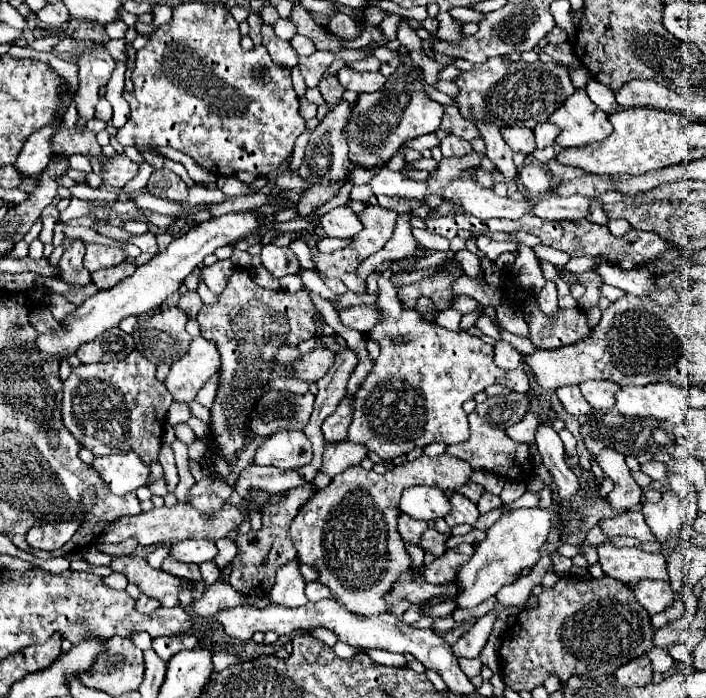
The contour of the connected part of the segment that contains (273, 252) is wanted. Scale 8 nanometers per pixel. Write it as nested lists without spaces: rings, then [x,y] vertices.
[[[264,245],[260,253],[262,265],[274,275],[274,277],[284,277],[288,273],[298,273],[300,263],[292,249],[288,247],[276,247],[276,245]]]

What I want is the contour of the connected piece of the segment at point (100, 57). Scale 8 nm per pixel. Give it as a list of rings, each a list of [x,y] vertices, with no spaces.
[[[96,43],[92,49],[82,51],[80,61],[80,89],[76,93],[78,105],[78,125],[84,127],[88,119],[94,117],[94,105],[98,103],[98,89],[104,87],[114,71],[114,59],[104,45]]]

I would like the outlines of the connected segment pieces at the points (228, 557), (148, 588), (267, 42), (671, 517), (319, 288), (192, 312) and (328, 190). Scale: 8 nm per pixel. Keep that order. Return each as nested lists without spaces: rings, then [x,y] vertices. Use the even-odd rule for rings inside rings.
[[[220,539],[218,543],[216,543],[216,547],[218,547],[218,555],[216,555],[216,565],[218,565],[218,569],[220,569],[220,573],[224,573],[224,569],[232,563],[232,559],[236,557],[236,545],[234,545],[234,541],[230,541],[230,539]]]
[[[124,555],[116,557],[110,565],[114,573],[126,575],[126,579],[134,585],[138,585],[140,593],[144,593],[150,599],[156,599],[160,607],[176,607],[178,605],[178,589],[182,587],[182,579],[176,579],[174,575],[168,575],[166,571],[156,571],[148,565],[146,559]]]
[[[270,25],[262,27],[262,45],[268,49],[272,61],[278,67],[286,67],[286,69],[294,69],[298,67],[298,53],[292,49],[290,41],[282,41],[274,35]]]
[[[666,491],[658,503],[646,503],[642,507],[642,513],[656,539],[666,541],[680,537],[680,527],[688,513],[688,507],[674,491]]]
[[[302,271],[300,277],[302,277],[302,283],[304,283],[304,287],[306,287],[308,291],[314,291],[314,293],[322,295],[322,297],[328,299],[328,301],[334,301],[334,299],[336,299],[336,295],[326,287],[324,279],[322,279],[318,273],[314,273],[314,271]]]
[[[190,291],[190,293],[186,293],[186,295],[180,297],[180,301],[176,303],[176,307],[182,309],[190,319],[194,319],[198,315],[200,307],[202,307],[202,299],[198,297],[196,291]]]
[[[347,175],[342,180],[342,183],[336,183],[332,187],[322,187],[322,185],[314,185],[312,189],[306,189],[296,205],[298,217],[306,217],[312,211],[316,211],[320,207],[320,203],[330,201],[333,197],[337,196],[340,188],[347,182]]]

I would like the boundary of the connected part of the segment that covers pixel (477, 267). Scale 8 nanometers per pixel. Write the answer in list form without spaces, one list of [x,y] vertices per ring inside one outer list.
[[[463,249],[458,251],[458,259],[456,260],[460,263],[466,276],[471,279],[483,279],[483,272],[478,256],[472,254],[467,249]]]

